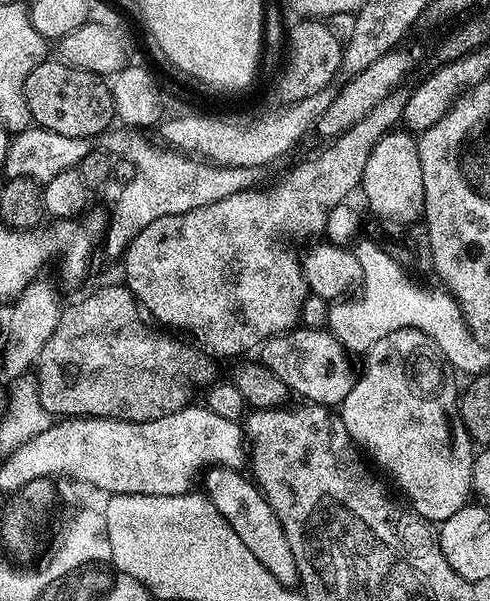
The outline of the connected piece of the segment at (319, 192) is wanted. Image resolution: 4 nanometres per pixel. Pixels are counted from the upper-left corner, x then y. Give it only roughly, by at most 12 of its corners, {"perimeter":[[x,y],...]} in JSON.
{"perimeter":[[390,93],[269,194],[143,227],[123,281],[214,358],[298,324],[301,261],[402,120]]}

